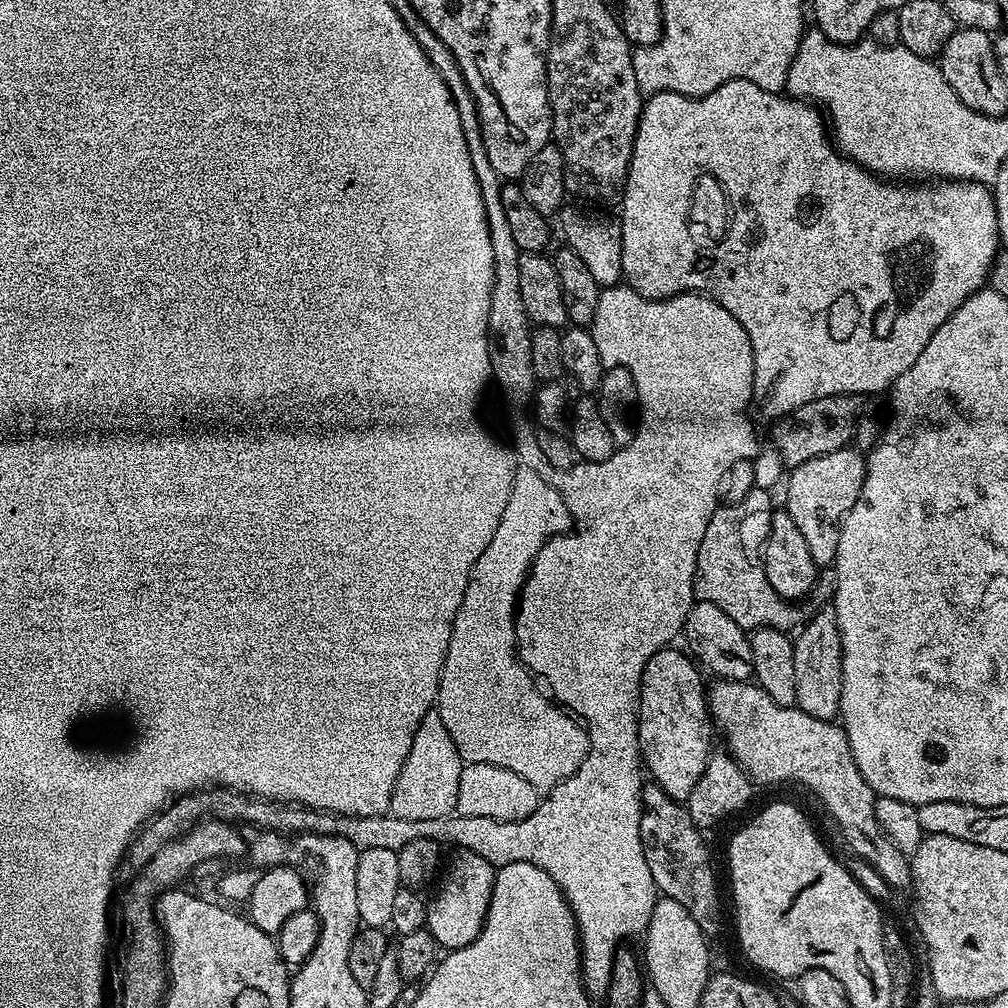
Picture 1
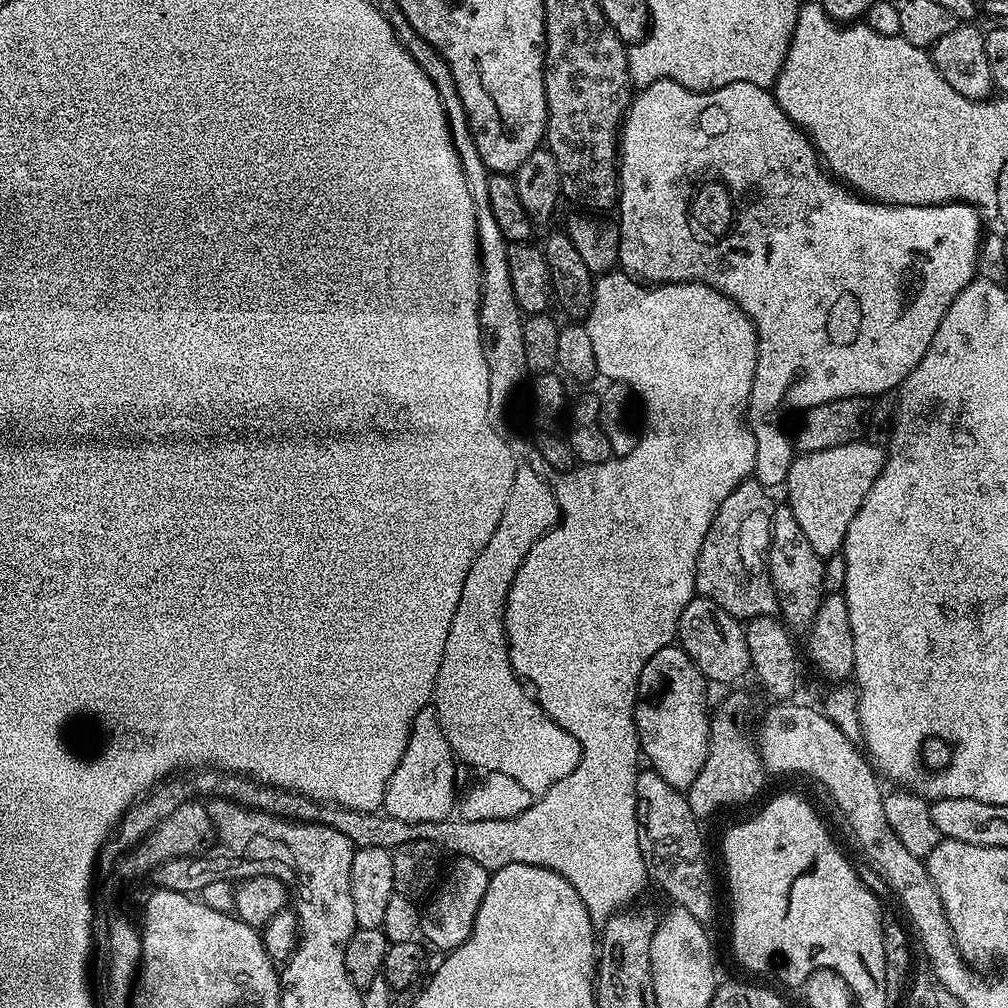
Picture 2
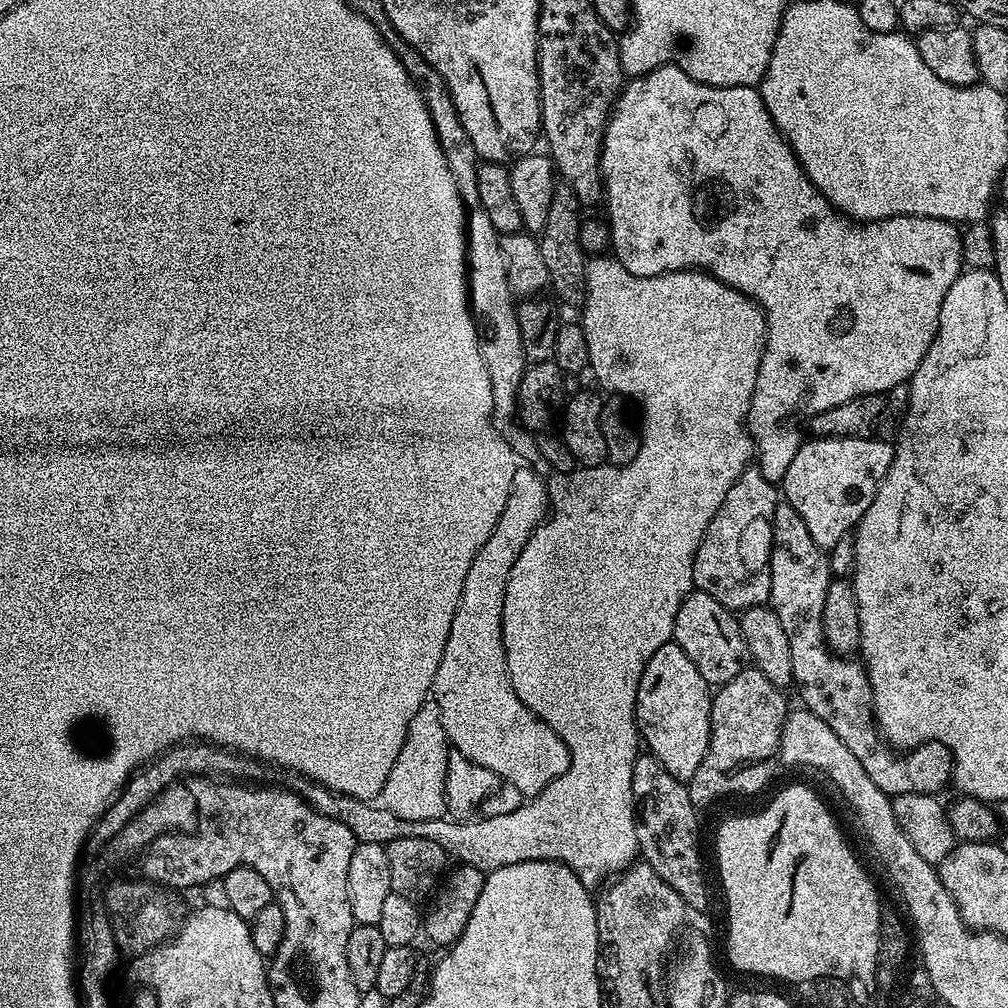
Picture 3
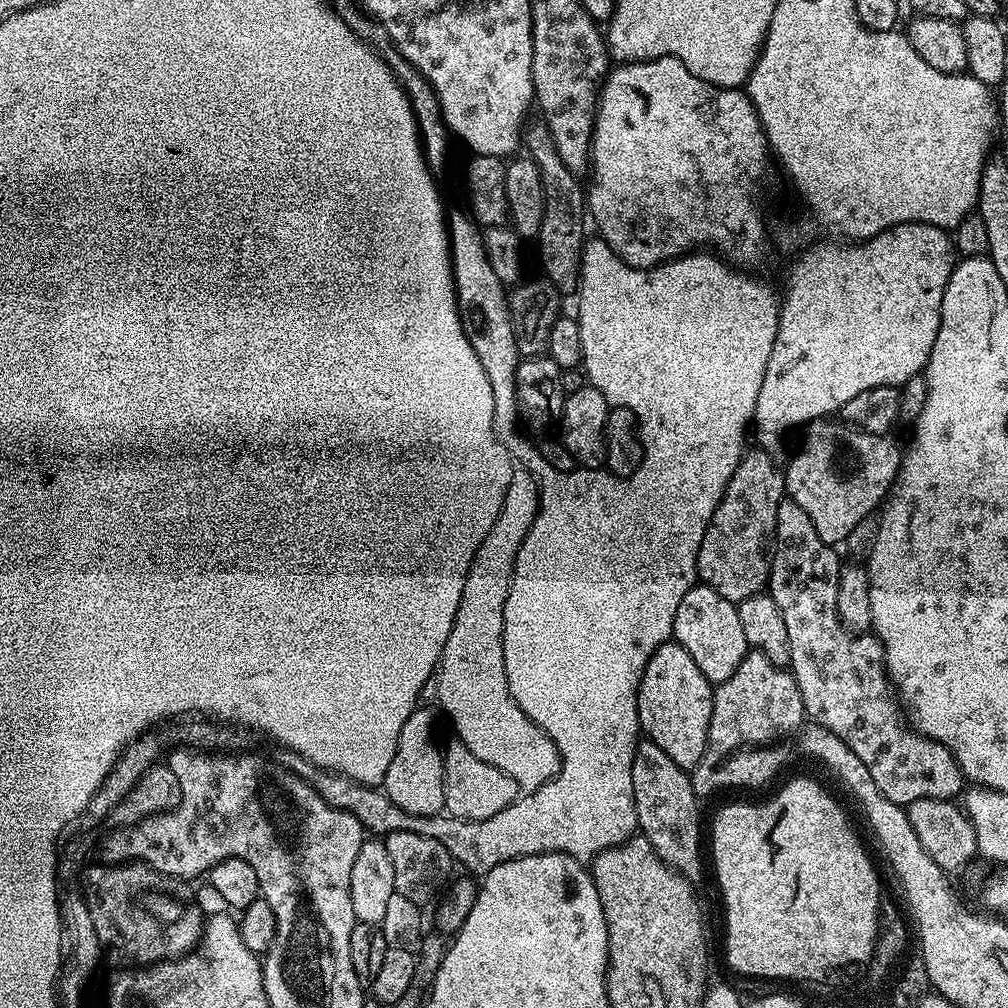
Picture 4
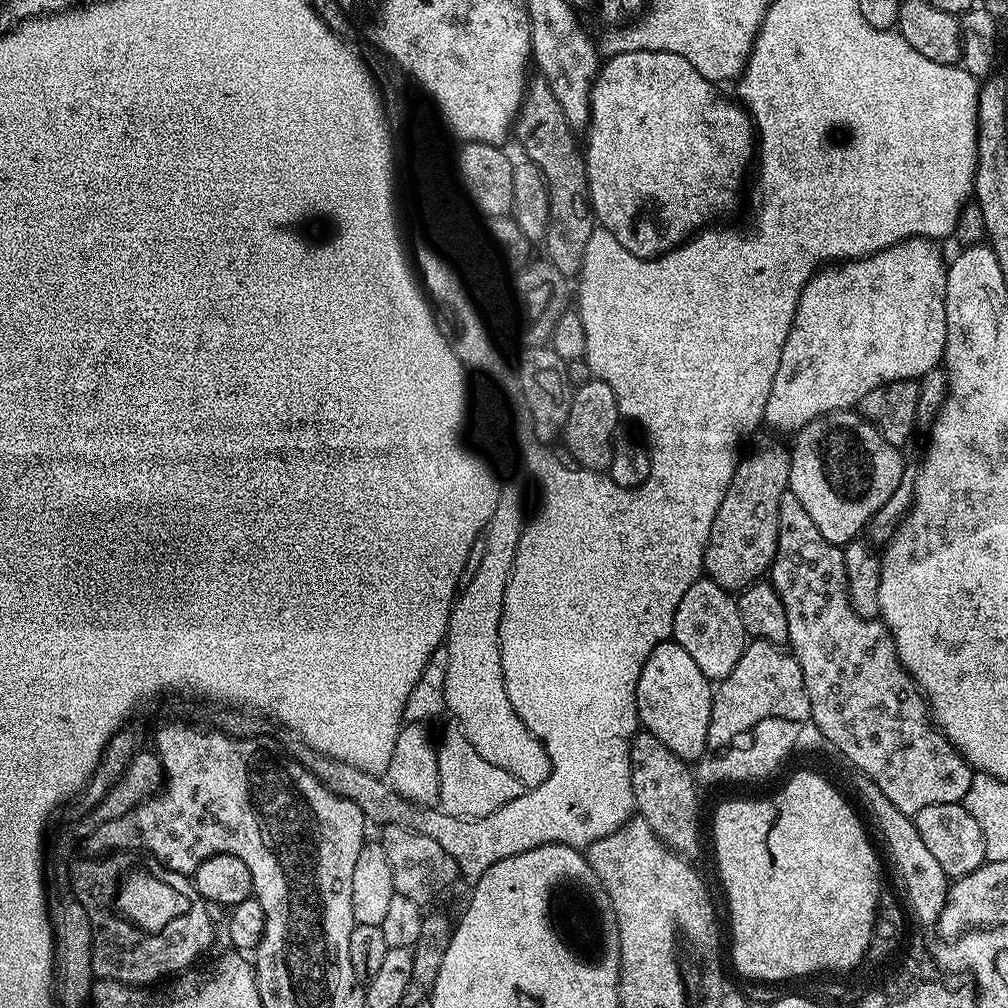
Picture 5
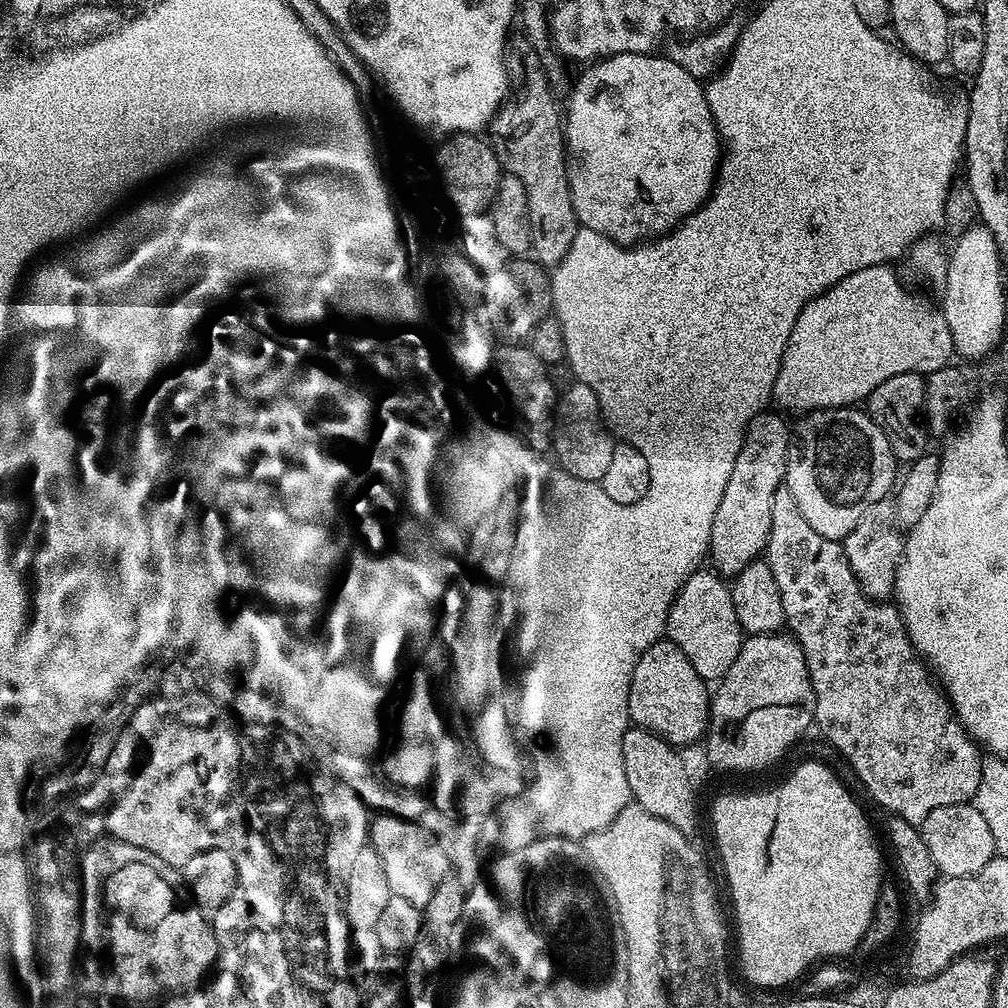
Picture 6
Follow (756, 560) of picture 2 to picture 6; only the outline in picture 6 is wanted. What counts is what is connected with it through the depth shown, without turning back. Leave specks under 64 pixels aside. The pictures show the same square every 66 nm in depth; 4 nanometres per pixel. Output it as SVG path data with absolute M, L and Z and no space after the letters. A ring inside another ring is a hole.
M765 410L748 423L744 441L740 447L738 458L734 462L734 470L730 470L730 482L726 482L726 494L722 494L722 502L718 502L718 510L714 514L714 526L710 530L708 556L711 567L721 577L734 578L750 562L761 559L765 555L770 534L770 509L774 503L774 494L785 483L788 474L788 445L790 443L790 424L779 416L779 411Z

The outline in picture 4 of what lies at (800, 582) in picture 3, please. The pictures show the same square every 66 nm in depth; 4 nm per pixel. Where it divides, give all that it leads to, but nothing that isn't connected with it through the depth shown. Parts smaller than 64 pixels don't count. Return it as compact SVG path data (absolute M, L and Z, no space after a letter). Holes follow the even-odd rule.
M787 498L780 501L780 504L776 507L776 531L774 533L774 547L770 552L767 591L774 598L774 602L778 602L778 610L782 610L782 618L786 621L786 631L790 637L790 671L798 690L802 694L805 717L813 725L830 730L830 734L842 738L842 742L846 742L846 746L850 746L850 750L854 750L854 754L858 754L859 760L866 765L866 770L870 770L870 778L874 778L874 786L878 786L878 790L882 790L882 794L886 794L886 798L890 798L890 802L907 806L910 802L918 802L918 798L955 801L965 791L966 781L964 772L958 766L954 754L945 744L939 744L938 741L932 740L929 736L920 735L915 728L906 723L902 705L894 695L893 689L890 687L888 672L884 669L884 647L880 645L880 639L875 634L853 634L840 621L840 615L838 614L838 578L840 577L842 559L840 560L840 556L836 552L839 551L833 545L822 542L822 538L818 538L818 530L814 530L814 522L810 522L810 518L806 518L806 510L802 510L802 506L798 506L793 500Z

